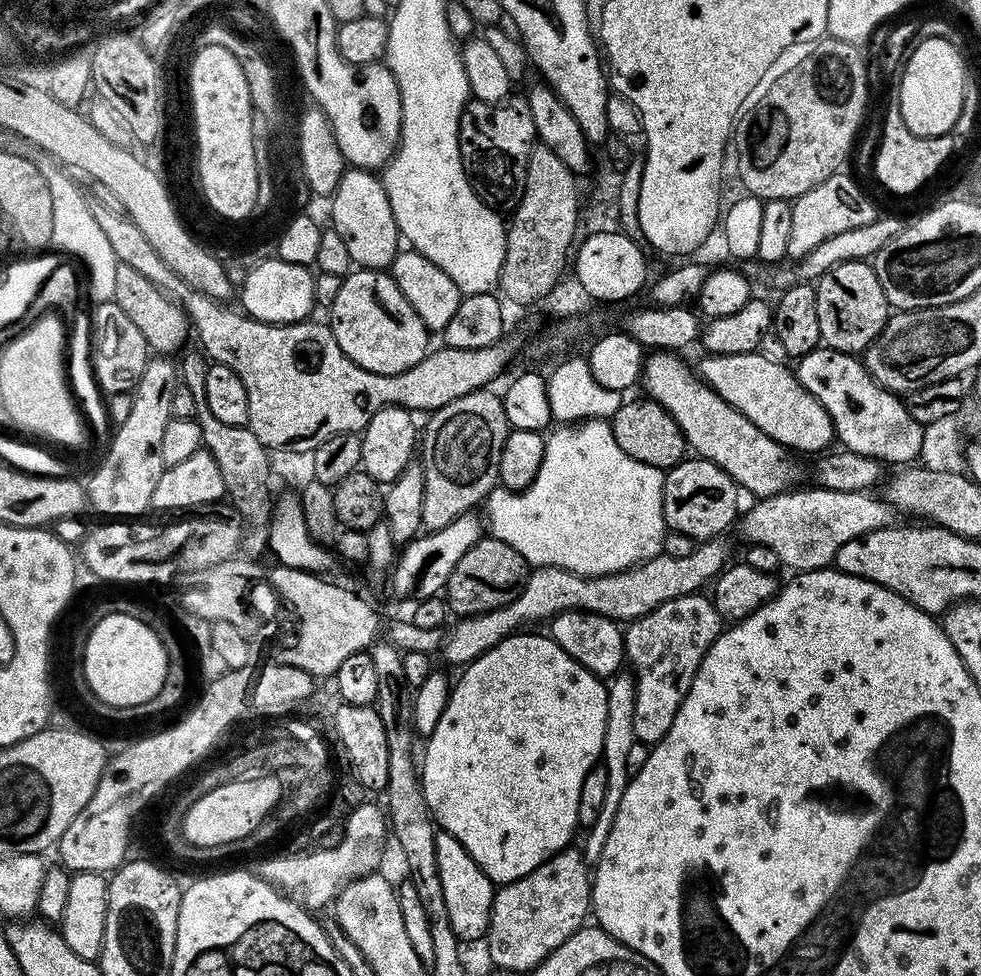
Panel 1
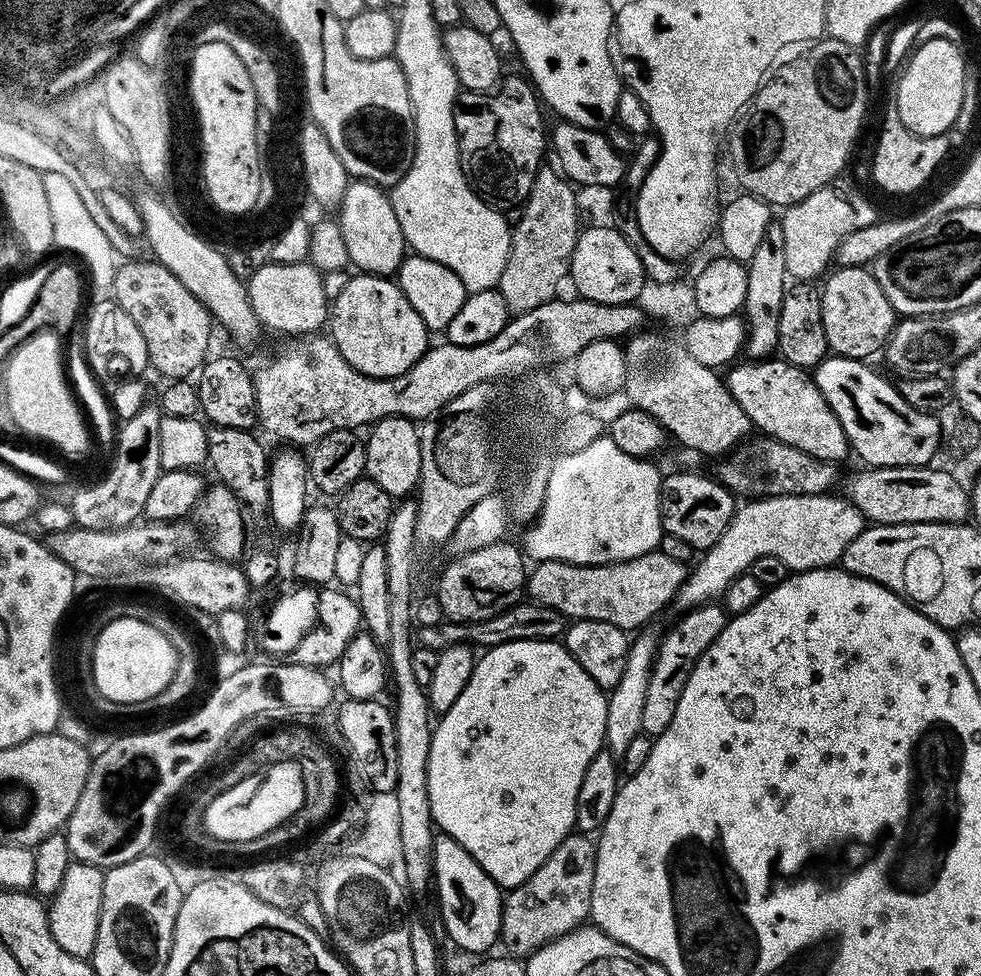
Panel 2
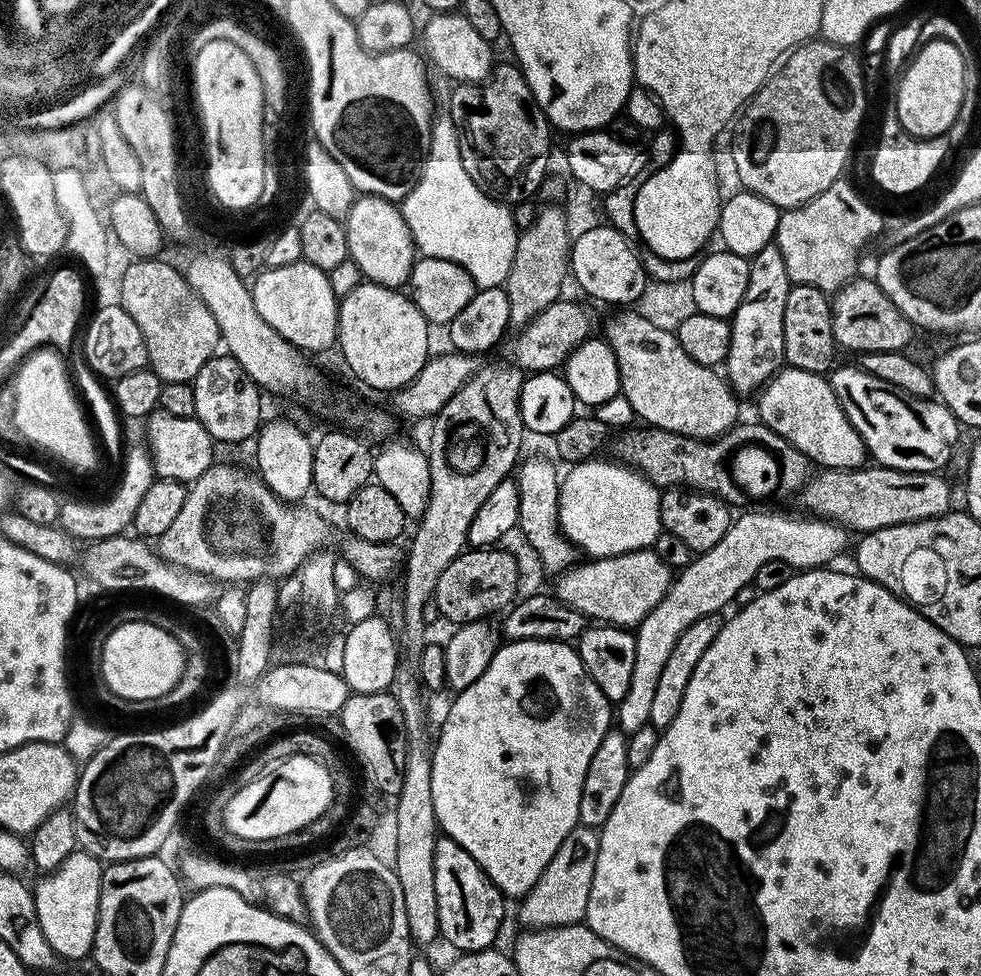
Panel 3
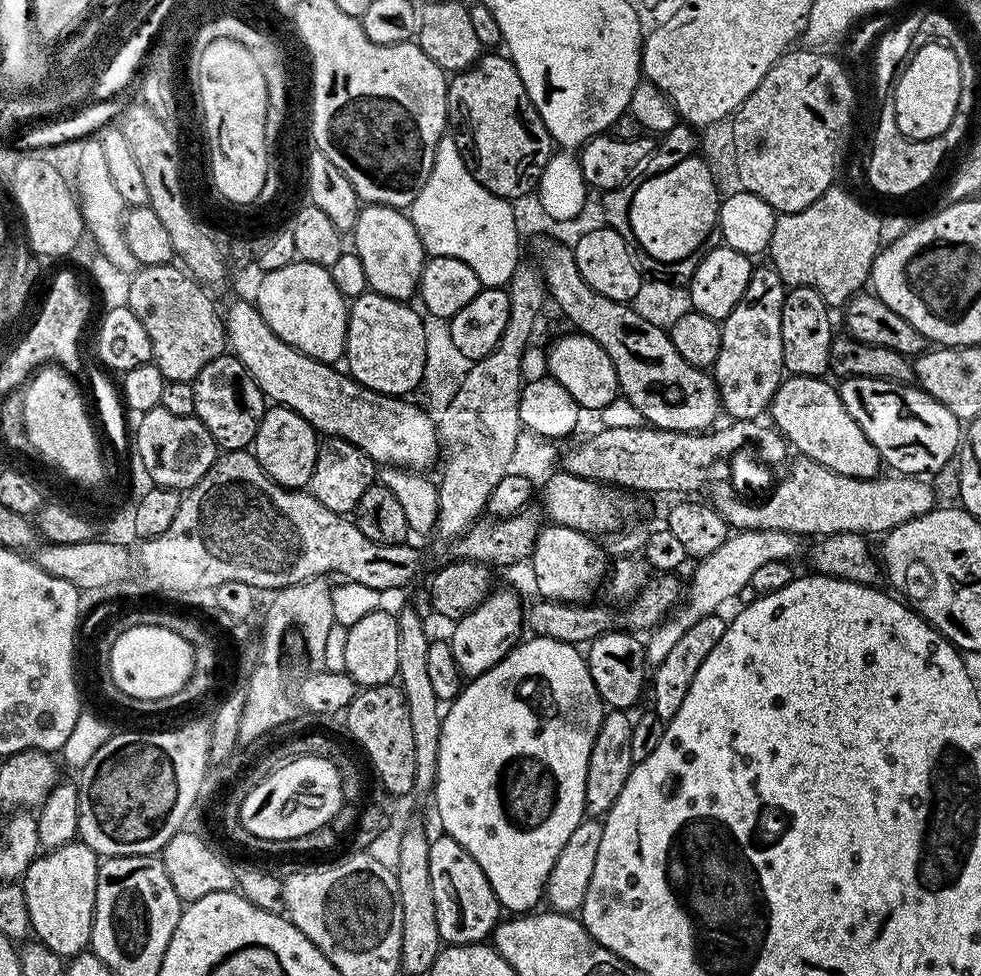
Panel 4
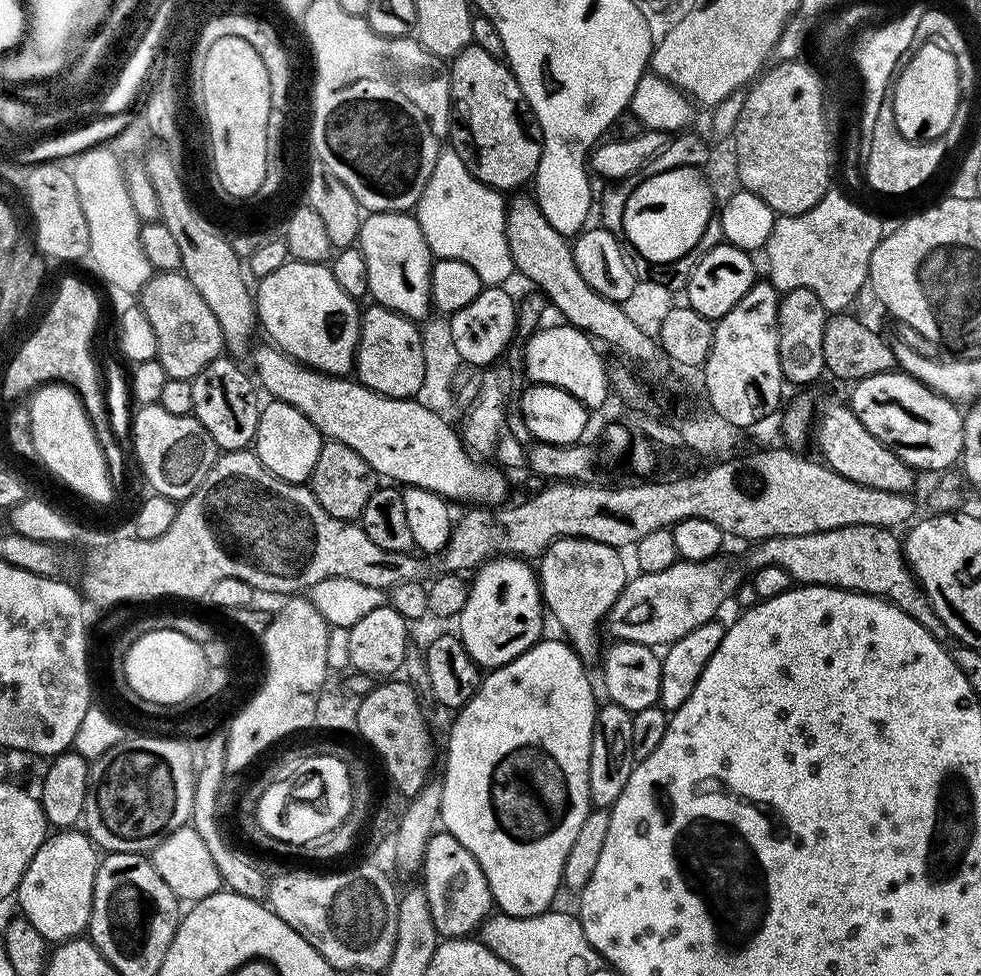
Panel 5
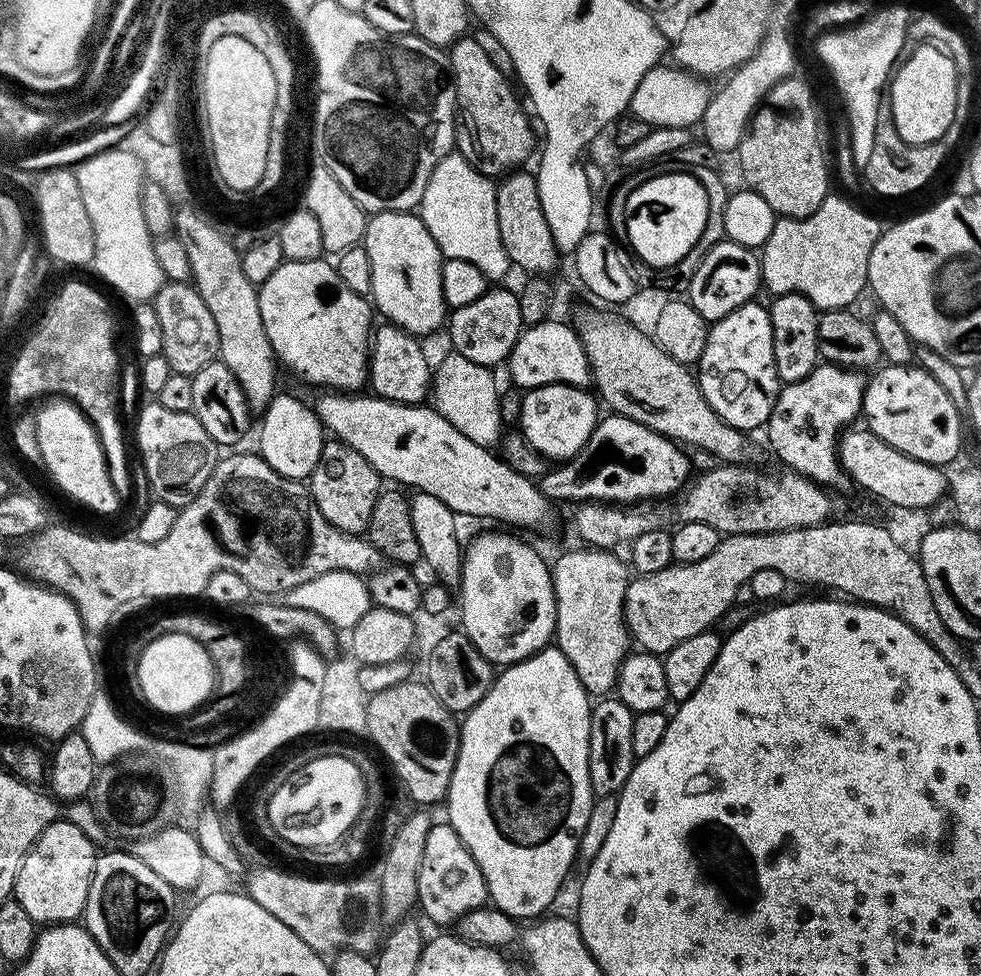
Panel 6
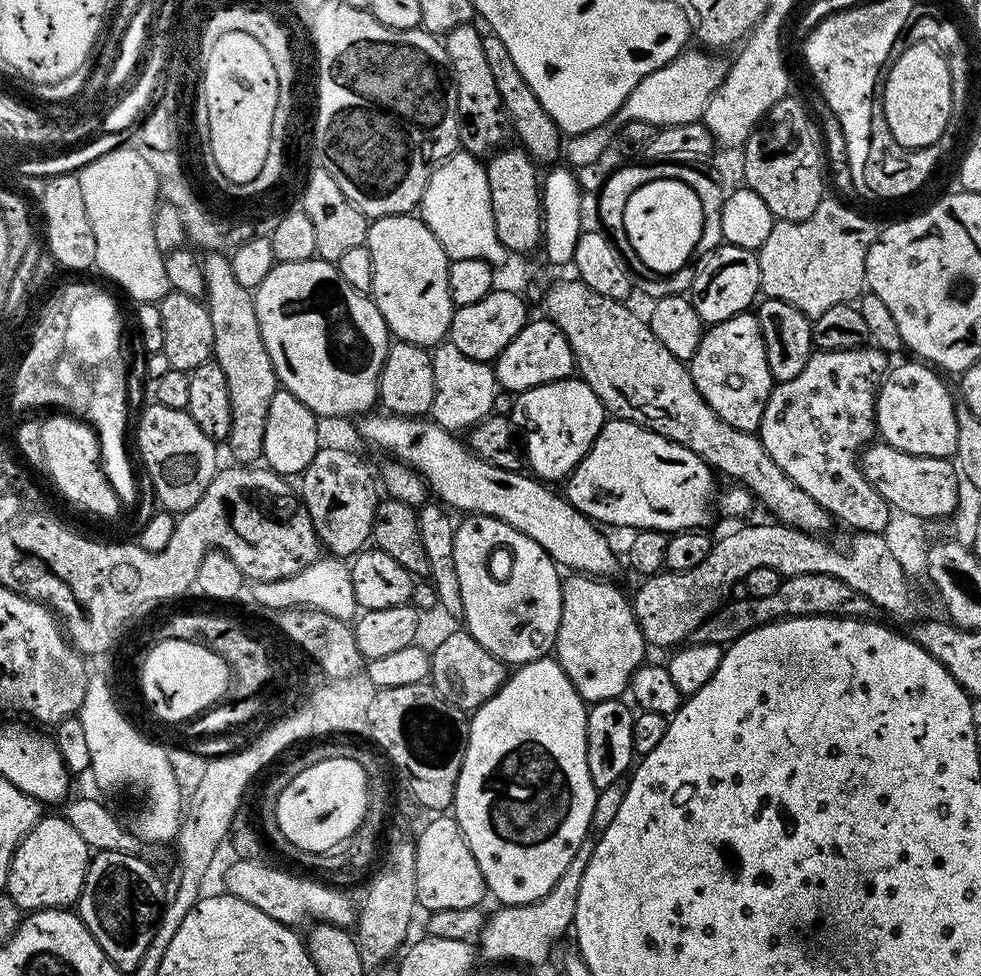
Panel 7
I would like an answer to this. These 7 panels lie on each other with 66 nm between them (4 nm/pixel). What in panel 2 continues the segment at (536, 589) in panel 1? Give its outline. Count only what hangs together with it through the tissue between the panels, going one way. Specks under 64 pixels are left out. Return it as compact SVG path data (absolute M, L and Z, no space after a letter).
M659 550L647 552L638 558L630 558L613 564L571 564L565 560L542 560L528 573L526 592L535 603L558 610L569 621L591 618L594 622L610 622L610 626L629 626L643 618L644 612L660 612L676 599L682 582L690 571L688 564L677 562Z

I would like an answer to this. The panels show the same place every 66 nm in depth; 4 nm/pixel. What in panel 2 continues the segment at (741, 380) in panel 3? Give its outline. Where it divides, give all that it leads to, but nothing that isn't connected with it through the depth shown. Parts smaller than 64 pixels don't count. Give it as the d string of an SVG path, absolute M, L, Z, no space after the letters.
M780 222L768 225L766 234L762 234L762 242L758 242L758 250L746 261L748 277L746 278L746 302L742 309L746 321L748 338L746 352L753 361L759 362L771 357L778 349L778 314L782 310L782 298L790 284L788 267L786 266L786 237Z

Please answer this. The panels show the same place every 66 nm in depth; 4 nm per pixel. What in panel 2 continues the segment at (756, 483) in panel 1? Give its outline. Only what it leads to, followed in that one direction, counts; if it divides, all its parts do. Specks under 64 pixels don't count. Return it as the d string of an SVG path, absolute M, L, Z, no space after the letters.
M641 330L627 337L623 345L626 378L622 390L632 399L632 408L652 415L672 440L704 456L723 457L731 453L753 427L746 410L742 410L734 394L730 394L721 373L710 366L702 366L679 339L671 340L648 331Z

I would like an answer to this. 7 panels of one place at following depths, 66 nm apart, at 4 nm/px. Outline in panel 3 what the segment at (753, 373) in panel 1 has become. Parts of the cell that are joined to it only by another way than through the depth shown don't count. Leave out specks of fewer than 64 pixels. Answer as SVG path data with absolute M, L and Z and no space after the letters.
M784 366L763 388L759 389L759 396L760 401L756 404L757 410L760 411L759 423L774 430L774 434L786 438L786 442L790 442L799 452L806 454L813 465L820 464L816 466L824 470L865 467L866 461L869 459L868 448L864 445L864 440L858 434L858 430L854 430L850 418L846 418L832 389L832 381L827 375Z

